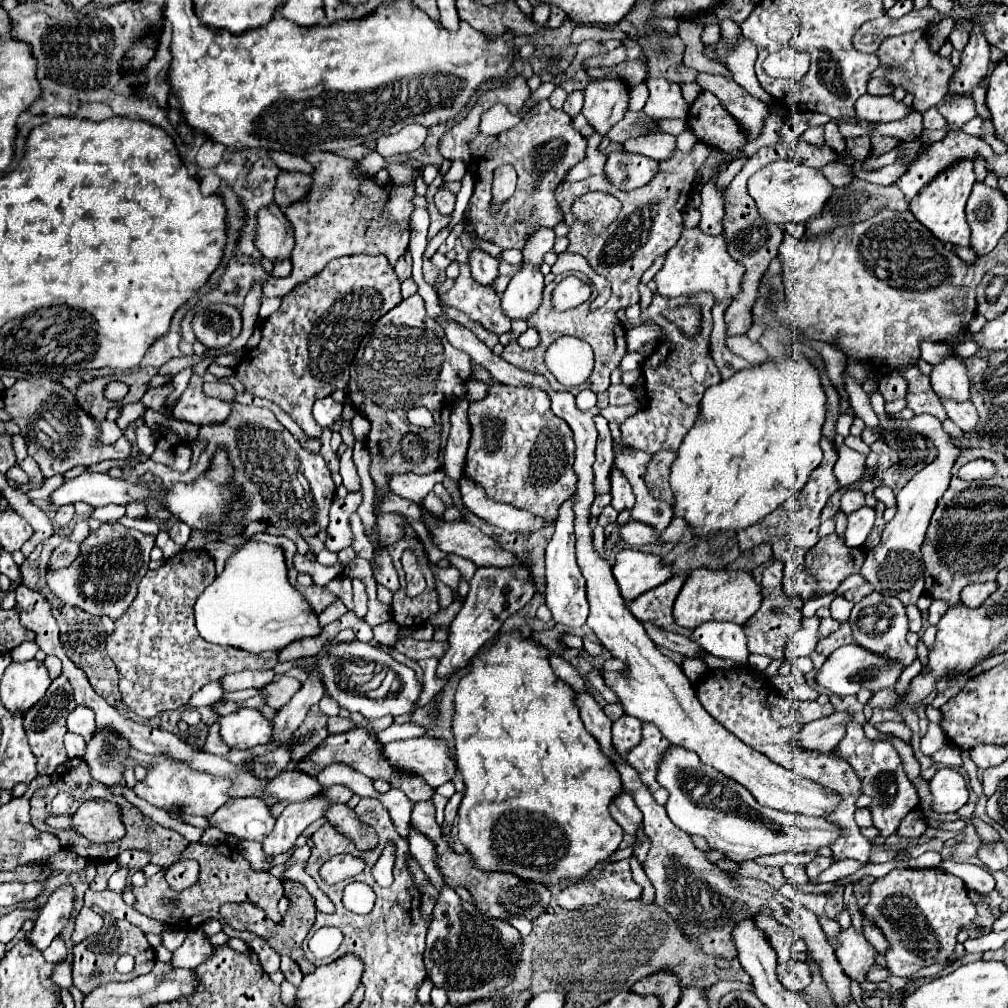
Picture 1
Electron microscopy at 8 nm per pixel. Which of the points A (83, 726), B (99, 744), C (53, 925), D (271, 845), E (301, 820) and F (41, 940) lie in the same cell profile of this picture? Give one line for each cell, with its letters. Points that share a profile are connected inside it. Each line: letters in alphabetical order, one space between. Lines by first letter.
A
B
C F
D E

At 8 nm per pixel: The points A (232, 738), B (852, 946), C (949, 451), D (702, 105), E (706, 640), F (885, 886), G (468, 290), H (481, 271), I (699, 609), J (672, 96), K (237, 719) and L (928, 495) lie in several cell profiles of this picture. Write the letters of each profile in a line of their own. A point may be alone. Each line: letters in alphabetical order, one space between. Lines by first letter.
A K
B
C L
D
E
F
G
H
I
J

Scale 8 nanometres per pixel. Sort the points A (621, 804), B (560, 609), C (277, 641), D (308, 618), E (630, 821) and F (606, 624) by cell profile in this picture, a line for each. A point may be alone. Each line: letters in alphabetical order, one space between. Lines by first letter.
A E
B
C D
F

